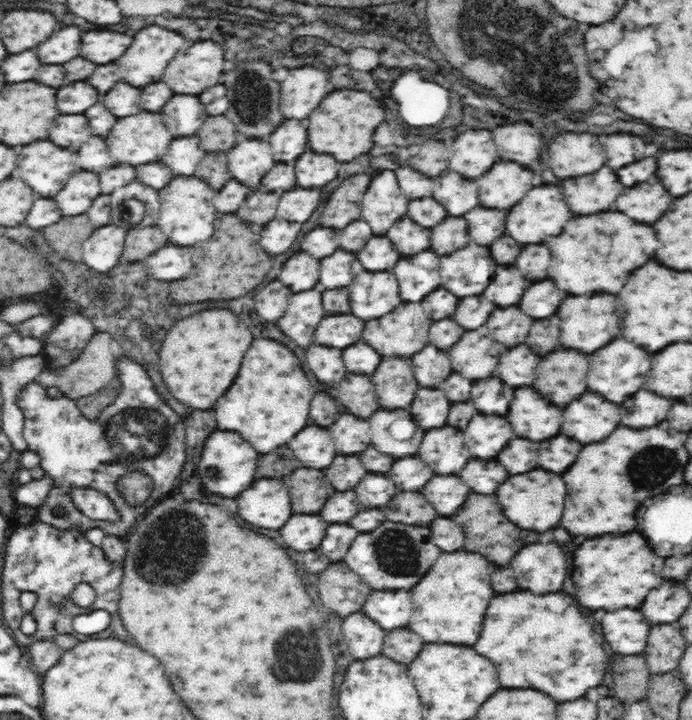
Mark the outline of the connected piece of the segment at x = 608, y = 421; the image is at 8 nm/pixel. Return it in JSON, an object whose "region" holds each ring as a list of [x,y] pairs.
{"region":[[[582,394],[566,406],[560,434],[582,444],[600,442],[618,428],[620,416],[622,412],[618,404],[612,404],[598,394]]]}

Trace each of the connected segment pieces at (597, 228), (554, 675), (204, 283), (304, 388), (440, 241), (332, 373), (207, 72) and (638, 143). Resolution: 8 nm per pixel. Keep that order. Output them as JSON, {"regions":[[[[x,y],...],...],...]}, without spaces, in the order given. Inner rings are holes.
{"regions":[[[[622,212],[616,214],[604,214],[604,216],[582,216],[578,220],[572,220],[566,224],[562,236],[546,238],[544,244],[552,252],[552,262],[548,266],[548,278],[560,288],[570,294],[586,294],[586,292],[606,292],[606,294],[618,294],[622,286],[626,284],[628,276],[634,272],[634,268],[644,266],[658,248],[656,230],[648,224],[634,222]],[[616,228],[616,252],[594,252],[592,242],[606,244],[602,234],[608,234]]],[[[526,590],[492,598],[484,618],[484,630],[474,648],[478,654],[494,662],[500,684],[504,688],[534,688],[550,694],[558,702],[582,698],[590,688],[602,684],[606,672],[606,652],[592,624],[588,622],[588,618],[582,618],[576,600],[560,592],[536,596]]],[[[234,214],[220,216],[220,220],[216,220],[214,236],[204,244],[192,248],[194,268],[190,276],[170,283],[170,296],[182,304],[192,304],[206,300],[230,300],[254,290],[272,268],[272,256],[258,246],[260,232],[260,226],[246,224]]],[[[256,338],[244,356],[240,374],[230,390],[216,402],[214,416],[220,430],[234,430],[258,452],[268,454],[286,444],[308,424],[308,406],[316,394],[298,358],[276,340]]],[[[448,216],[440,226],[432,228],[432,250],[436,254],[450,254],[452,250],[458,250],[460,246],[468,244],[468,232],[466,232],[466,220]]],[[[308,346],[306,364],[316,374],[320,382],[340,382],[346,376],[346,368],[342,362],[342,350],[326,348],[326,346]]],[[[196,42],[190,46],[184,54],[178,54],[168,64],[168,70],[164,72],[162,82],[166,82],[174,94],[200,94],[210,86],[216,86],[220,82],[220,74],[224,72],[224,52],[220,44],[216,42]]],[[[630,134],[608,136],[604,150],[606,150],[606,166],[610,166],[610,168],[622,168],[640,158],[646,158],[646,152],[644,152],[646,142],[638,136],[630,136]]]]}

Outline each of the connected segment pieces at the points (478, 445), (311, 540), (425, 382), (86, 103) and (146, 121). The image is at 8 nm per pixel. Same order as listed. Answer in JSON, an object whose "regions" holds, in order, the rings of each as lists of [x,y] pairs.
{"regions":[[[[474,416],[464,430],[466,446],[476,458],[496,458],[514,438],[512,426],[504,416]]],[[[292,516],[282,528],[280,538],[286,546],[290,546],[296,552],[308,552],[318,548],[318,544],[324,538],[324,532],[328,528],[328,522],[322,520],[322,516]]],[[[426,346],[422,352],[414,354],[412,364],[414,364],[414,376],[420,386],[436,386],[450,374],[448,356],[434,346]]],[[[76,82],[58,88],[58,110],[62,114],[84,114],[90,106],[98,102],[98,92],[86,82]]],[[[140,112],[140,114],[130,116],[130,118],[118,118],[118,122],[114,124],[112,132],[106,138],[106,144],[108,144],[114,160],[126,162],[132,166],[158,162],[166,154],[170,142],[172,142],[172,134],[164,126],[162,114],[150,114],[150,112]]]]}

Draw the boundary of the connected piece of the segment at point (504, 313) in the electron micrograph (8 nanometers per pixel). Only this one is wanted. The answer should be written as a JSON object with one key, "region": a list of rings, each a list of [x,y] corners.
{"region":[[[512,306],[512,308],[494,310],[492,316],[488,318],[486,326],[494,340],[498,340],[506,346],[514,346],[514,344],[524,342],[532,322],[534,322],[534,318],[526,316],[520,308]]]}

